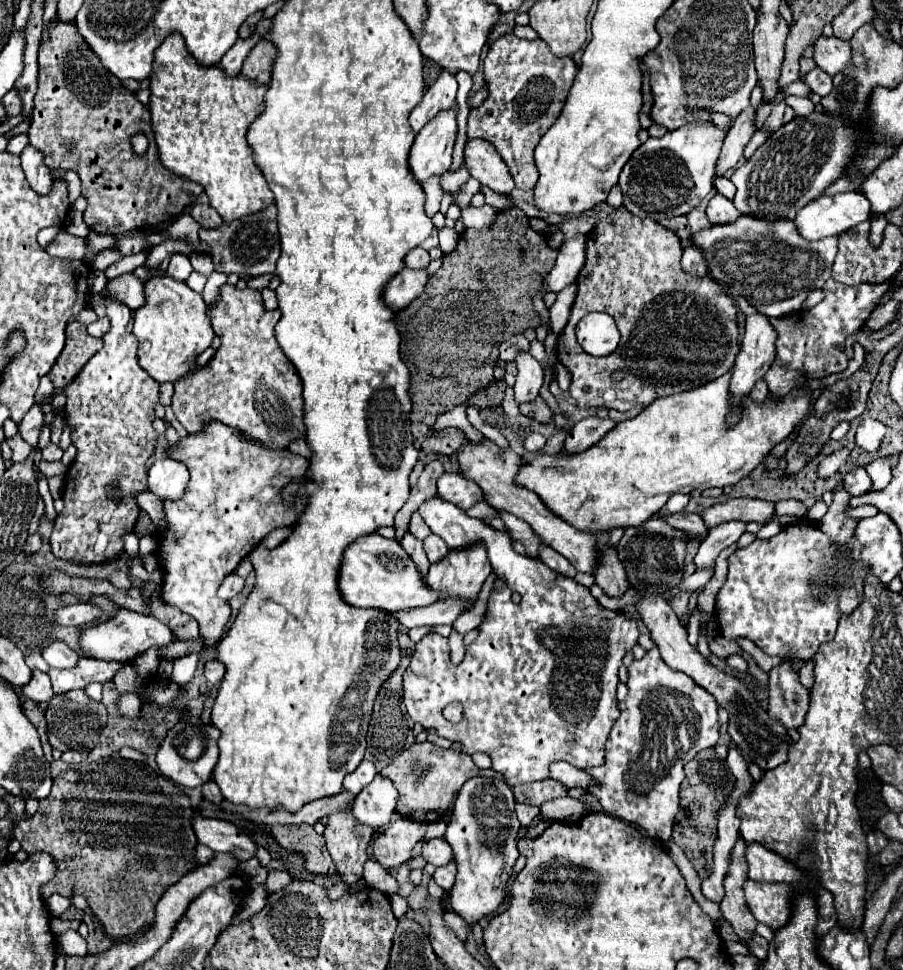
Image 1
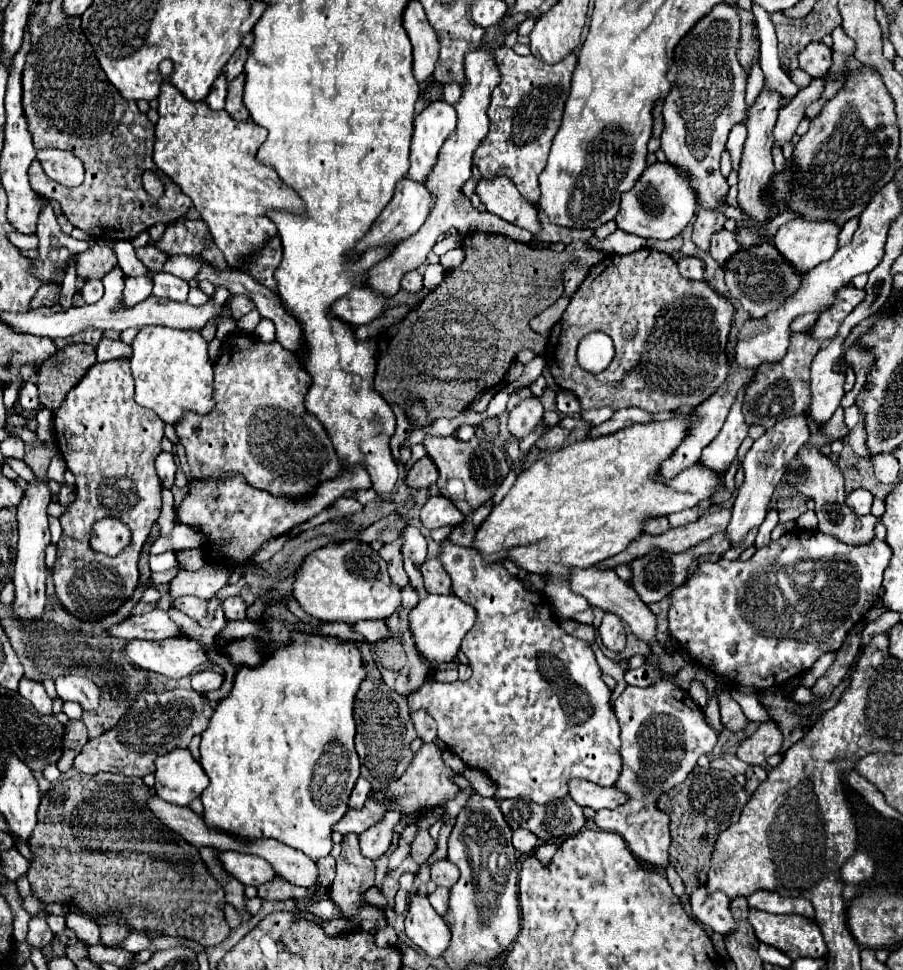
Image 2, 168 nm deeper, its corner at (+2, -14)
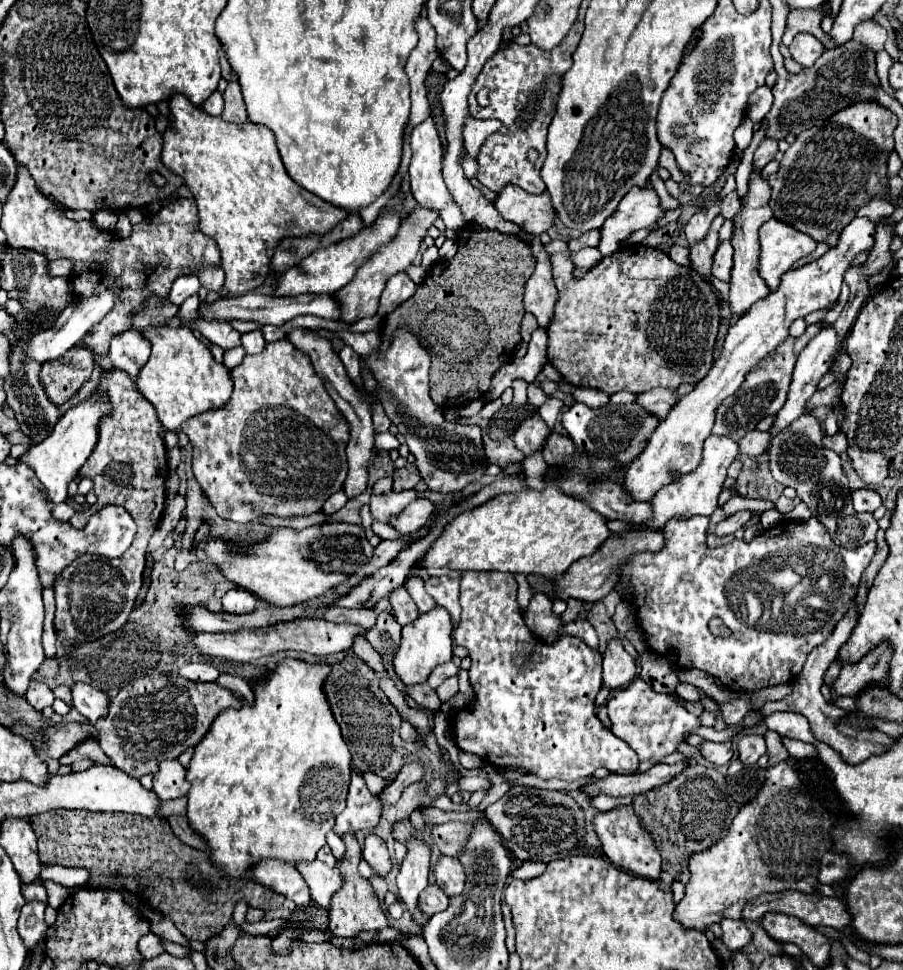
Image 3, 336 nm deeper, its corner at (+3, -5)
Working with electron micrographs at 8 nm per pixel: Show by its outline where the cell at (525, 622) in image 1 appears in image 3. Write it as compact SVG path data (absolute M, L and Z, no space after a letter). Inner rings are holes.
M464 571L462 573L462 579L460 579L460 605L462 605L462 615L460 615L460 623L458 623L458 629L454 633L454 641L456 645L462 645L468 649L468 655L472 659L472 667L470 667L470 687L474 689L474 699L468 707L456 711L450 719L450 725L452 725L452 735L454 735L454 741L458 745L458 749L462 751L470 751L474 755L478 755L484 763L490 763L490 765L496 765L500 769L526 769L530 775L536 775L540 779L562 779L562 781L576 781L576 779L582 779L582 777L590 777L594 775L596 769L604 767L608 769L610 773L634 773L638 769L638 757L636 757L636 751L622 743L622 739L618 739L598 717L596 717L596 695L602 687L602 657L598 653L594 653L580 637L572 637L572 635L562 635L558 637L552 645L544 643L542 639L538 639L530 629L528 625L524 623L524 615L522 615L522 609L516 601L516 593L518 593L518 583L514 579L514 575L510 573L500 573L500 571Z

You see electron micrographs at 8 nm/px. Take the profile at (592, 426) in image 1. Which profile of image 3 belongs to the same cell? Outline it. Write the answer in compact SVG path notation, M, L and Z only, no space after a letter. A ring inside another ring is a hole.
M662 387L652 389L652 391L646 391L646 393L640 393L638 399L636 399L636 403L638 403L640 407L646 407L646 411L648 411L650 415L654 415L656 419L664 419L664 417L668 415L670 407L672 407L676 401L678 401L678 399L676 399L674 391L662 389Z

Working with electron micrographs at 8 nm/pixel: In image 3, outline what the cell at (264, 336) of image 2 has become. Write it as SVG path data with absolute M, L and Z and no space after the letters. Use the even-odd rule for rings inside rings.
M264 325L264 327L262 327L262 335L264 335L266 343L278 341L278 339L284 339L284 337L286 337L286 333L284 333L280 327L274 327L274 325Z

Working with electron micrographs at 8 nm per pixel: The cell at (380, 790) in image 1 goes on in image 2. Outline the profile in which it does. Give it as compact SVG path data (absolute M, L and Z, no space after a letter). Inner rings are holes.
M387 812L385 818L375 824L373 828L365 830L359 836L359 844L361 844L361 854L365 858L377 860L379 856L387 854L389 846L391 846L391 834L393 834L393 826L399 822L401 814L399 812Z

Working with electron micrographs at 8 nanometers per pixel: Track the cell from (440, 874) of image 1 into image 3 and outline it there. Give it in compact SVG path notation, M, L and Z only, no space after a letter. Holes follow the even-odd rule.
M428 885L420 895L420 909L428 915L434 915L438 911L444 911L448 907L450 899L438 885Z

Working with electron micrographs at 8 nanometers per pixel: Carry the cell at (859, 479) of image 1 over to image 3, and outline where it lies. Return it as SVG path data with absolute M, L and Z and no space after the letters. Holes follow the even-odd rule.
M856 489L856 491L852 491L852 503L858 513L862 513L862 511L874 513L882 505L882 499L872 489Z

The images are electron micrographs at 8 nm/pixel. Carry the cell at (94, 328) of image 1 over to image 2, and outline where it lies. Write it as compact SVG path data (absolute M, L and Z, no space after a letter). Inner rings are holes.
M103 338L97 346L97 362L119 360L119 358L131 358L131 346L121 340Z

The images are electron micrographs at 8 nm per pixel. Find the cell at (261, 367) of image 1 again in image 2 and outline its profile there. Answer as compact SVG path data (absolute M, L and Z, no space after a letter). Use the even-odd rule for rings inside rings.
M229 336L223 342L219 360L215 362L215 410L207 416L187 414L175 426L181 444L185 446L193 480L221 480L225 476L243 476L247 484L287 500L309 498L317 486L335 480L343 464L335 456L335 448L323 424L305 410L305 394L311 386L311 376L301 360L287 352L279 342L263 344L255 336Z

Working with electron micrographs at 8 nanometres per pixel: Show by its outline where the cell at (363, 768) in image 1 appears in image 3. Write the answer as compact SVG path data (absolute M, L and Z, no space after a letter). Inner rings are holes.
M354 771L346 809L336 817L333 831L338 835L344 835L348 831L356 831L356 833L368 831L376 827L380 813L382 813L382 801L368 791L364 777Z

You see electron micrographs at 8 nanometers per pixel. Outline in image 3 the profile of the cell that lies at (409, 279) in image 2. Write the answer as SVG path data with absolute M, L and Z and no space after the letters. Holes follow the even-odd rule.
M400 271L398 275L390 277L390 281L386 283L386 289L382 293L382 299L380 299L380 307L378 307L378 315L380 317L386 317L388 313L392 313L400 303L404 303L406 299L410 299L416 291L416 285L414 281L404 273Z

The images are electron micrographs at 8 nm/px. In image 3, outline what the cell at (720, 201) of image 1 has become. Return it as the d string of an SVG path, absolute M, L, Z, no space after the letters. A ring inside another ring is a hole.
M728 239L722 241L718 245L718 251L714 255L714 265L712 265L712 275L718 277L720 281L730 281L730 267L734 265L732 255L734 255L734 251L732 251L730 241Z

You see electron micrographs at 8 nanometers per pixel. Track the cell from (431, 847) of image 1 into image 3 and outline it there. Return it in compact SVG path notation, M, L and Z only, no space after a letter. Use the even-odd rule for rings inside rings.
M440 857L434 867L434 877L436 877L436 883L440 885L440 889L448 897L460 895L464 889L466 875L464 875L464 869L456 857Z

